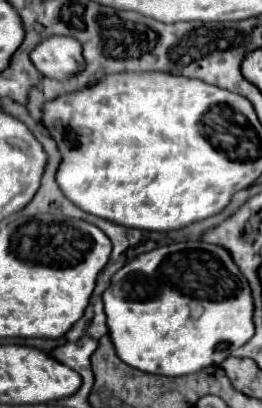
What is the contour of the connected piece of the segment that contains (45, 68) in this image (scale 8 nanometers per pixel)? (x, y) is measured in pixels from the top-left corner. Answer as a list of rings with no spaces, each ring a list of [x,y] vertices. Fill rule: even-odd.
[[[47,37],[29,53],[39,73],[53,79],[69,79],[85,69],[81,45],[73,37]]]

